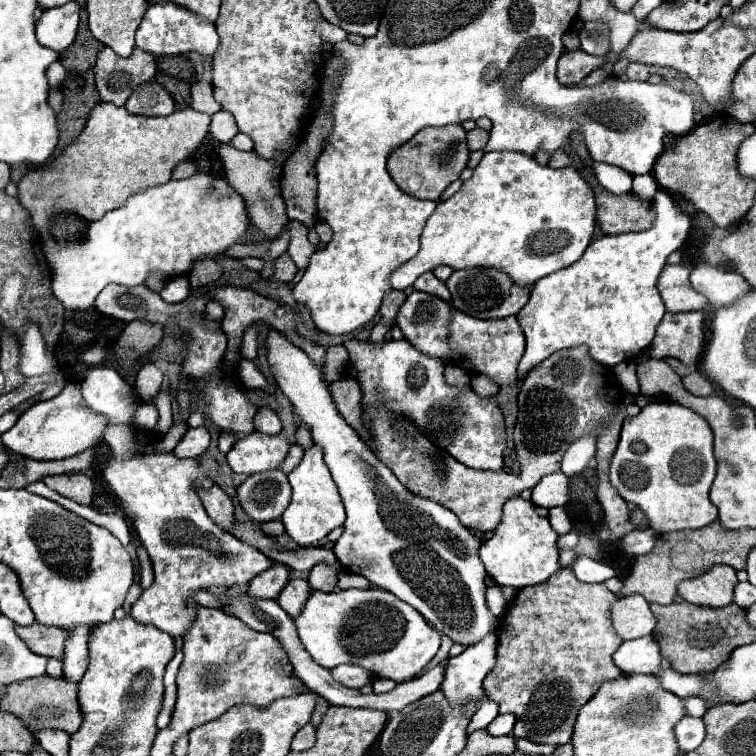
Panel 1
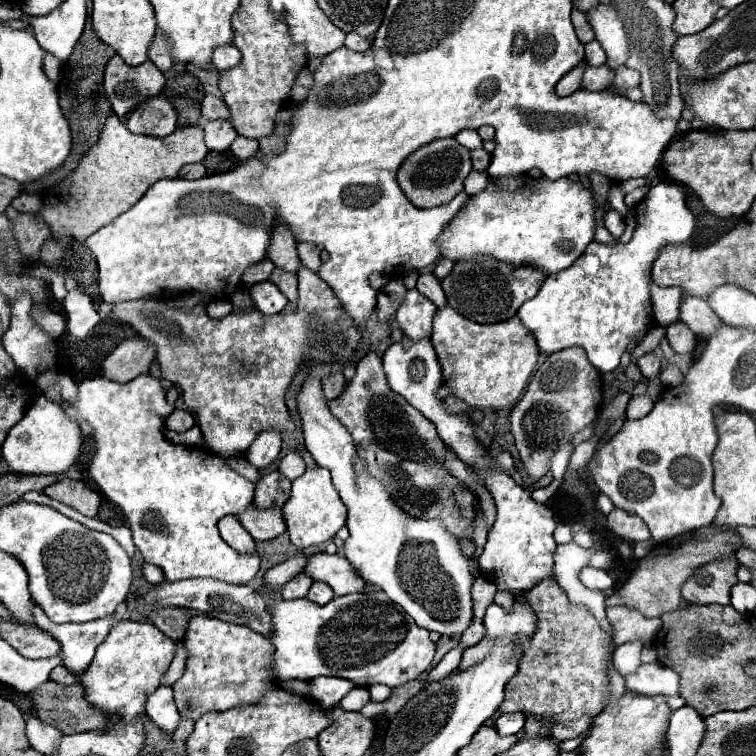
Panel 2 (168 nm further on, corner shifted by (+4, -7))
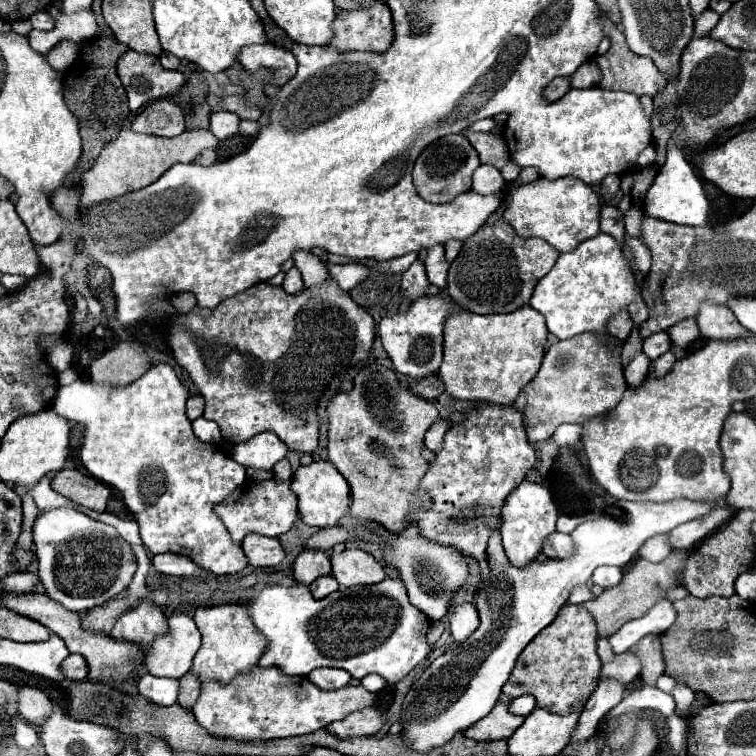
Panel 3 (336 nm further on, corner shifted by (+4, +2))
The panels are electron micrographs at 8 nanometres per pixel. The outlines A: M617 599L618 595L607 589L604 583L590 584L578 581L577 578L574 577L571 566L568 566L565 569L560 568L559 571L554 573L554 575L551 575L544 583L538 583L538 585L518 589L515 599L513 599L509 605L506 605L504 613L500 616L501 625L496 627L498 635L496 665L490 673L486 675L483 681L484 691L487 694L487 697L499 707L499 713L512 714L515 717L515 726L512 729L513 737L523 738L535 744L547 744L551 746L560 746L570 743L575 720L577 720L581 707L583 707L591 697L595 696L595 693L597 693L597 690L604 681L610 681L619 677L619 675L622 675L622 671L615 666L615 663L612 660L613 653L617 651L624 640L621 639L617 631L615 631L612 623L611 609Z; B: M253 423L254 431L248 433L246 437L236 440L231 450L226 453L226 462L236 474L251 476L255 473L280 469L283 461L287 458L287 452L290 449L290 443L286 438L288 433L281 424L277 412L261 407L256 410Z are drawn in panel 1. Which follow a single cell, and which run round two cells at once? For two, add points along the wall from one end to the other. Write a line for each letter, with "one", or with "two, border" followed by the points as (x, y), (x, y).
A: one
B: two, border (283, 429), (274, 434), (266, 434), (254, 430)

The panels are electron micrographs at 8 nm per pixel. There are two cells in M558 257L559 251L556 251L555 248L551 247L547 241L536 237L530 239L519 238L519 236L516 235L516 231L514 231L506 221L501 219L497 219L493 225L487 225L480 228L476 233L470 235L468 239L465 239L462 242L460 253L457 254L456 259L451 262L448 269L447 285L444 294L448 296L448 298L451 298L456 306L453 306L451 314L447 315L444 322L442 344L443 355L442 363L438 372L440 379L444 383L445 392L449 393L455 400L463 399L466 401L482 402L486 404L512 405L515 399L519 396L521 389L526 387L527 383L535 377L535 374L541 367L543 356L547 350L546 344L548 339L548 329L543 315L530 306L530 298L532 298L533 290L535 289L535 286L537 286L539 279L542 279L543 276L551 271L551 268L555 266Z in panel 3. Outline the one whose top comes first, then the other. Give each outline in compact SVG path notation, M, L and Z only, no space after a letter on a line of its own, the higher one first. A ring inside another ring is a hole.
M497 219L493 225L487 225L462 242L460 253L451 262L448 269L447 285L444 294L455 302L458 308L477 314L511 313L521 306L530 304L533 290L539 279L547 275L555 266L559 251L540 238L523 239L506 221Z
M530 304L504 314L477 314L458 306L453 306L451 314L444 322L443 355L438 375L443 381L445 392L455 400L471 402L512 405L521 389L535 377L539 371L543 356L547 350L548 329L541 313Z

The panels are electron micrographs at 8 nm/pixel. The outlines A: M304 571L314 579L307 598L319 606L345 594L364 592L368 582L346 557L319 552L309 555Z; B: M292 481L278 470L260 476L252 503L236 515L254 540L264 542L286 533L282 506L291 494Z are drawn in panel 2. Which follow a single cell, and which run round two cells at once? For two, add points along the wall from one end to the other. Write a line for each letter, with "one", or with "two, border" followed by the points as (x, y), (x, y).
A: two, border (314, 581), (324, 581), (332, 589), (335, 597)
B: two, border (252, 504), (260, 507), (272, 507), (274, 505), (281, 507)

